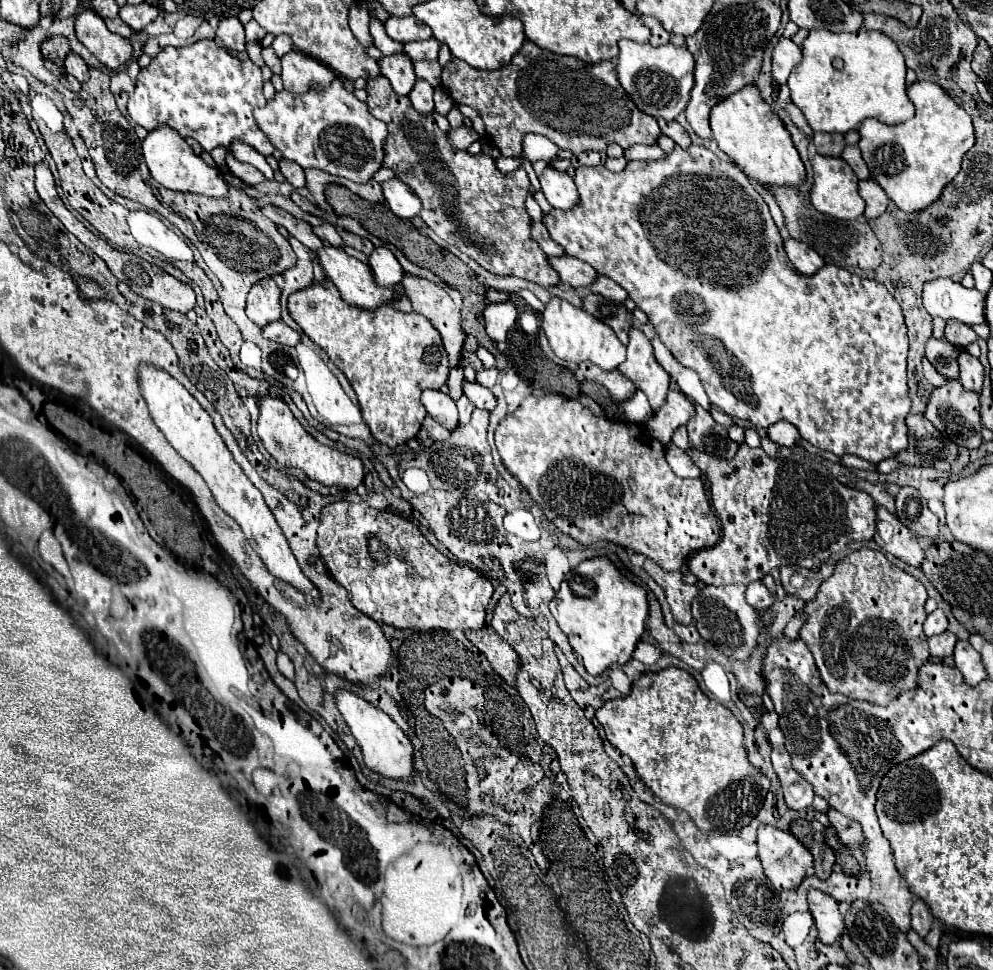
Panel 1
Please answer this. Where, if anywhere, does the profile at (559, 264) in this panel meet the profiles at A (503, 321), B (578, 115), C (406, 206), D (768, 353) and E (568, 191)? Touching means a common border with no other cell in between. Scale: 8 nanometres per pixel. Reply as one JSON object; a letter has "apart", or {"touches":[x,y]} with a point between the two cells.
{"A":"apart","B":"apart","C":"apart","D":{"touches":[584,261]},"E":"apart"}

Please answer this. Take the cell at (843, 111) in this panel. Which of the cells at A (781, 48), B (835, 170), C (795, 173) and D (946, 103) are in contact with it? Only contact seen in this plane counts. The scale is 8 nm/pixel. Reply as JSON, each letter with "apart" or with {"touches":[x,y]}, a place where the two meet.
{"A":{"touches":[796,65]},"B":"apart","C":"apart","D":{"touches":[894,123]}}

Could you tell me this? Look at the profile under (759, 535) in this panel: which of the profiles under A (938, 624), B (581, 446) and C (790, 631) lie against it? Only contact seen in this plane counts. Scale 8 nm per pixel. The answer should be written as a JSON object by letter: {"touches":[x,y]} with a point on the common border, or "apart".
{"A":"apart","B":{"touches":[718,520]},"C":"apart"}

